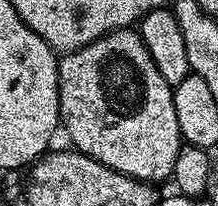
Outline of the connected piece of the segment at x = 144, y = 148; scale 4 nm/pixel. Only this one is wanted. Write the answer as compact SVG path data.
M117 28L108 36L97 38L76 52L66 53L58 61L57 116L62 131L64 128L72 140L71 144L97 162L154 186L159 184L158 180L171 180L173 162L177 162L181 147L177 110L173 106L173 88L165 82L165 78L161 78L138 31Z

